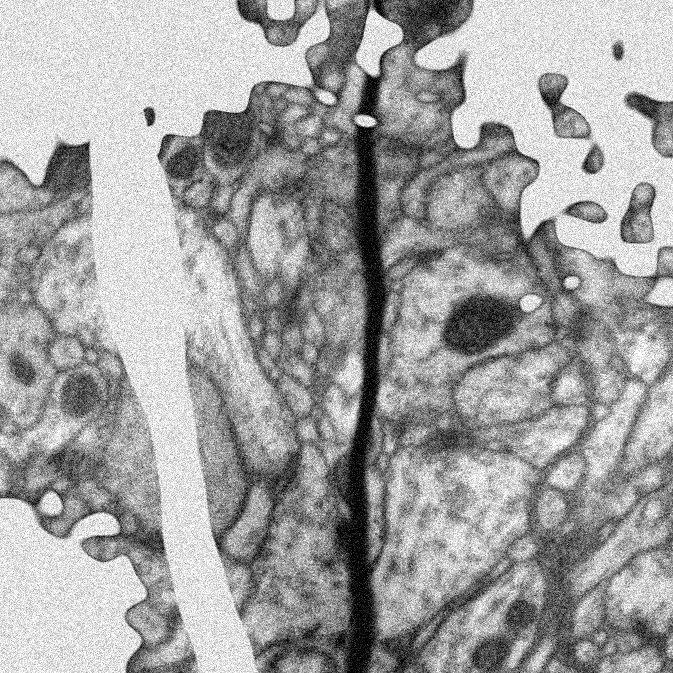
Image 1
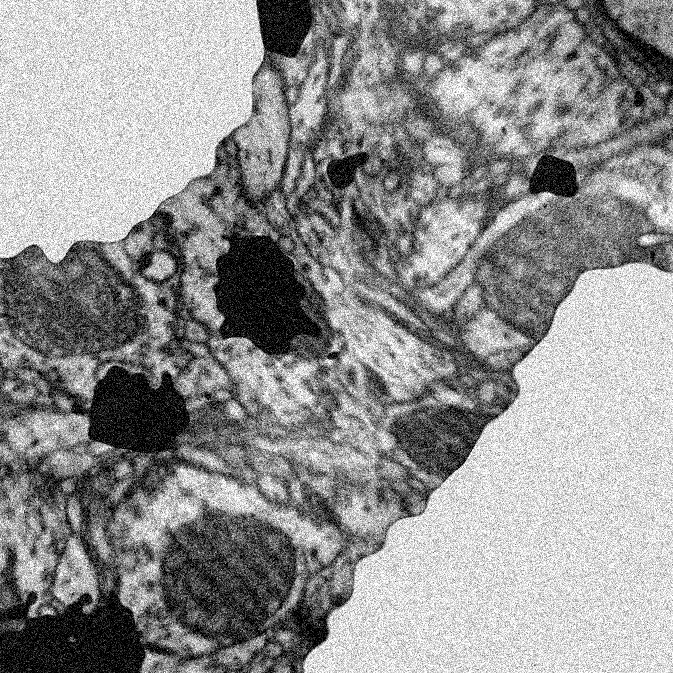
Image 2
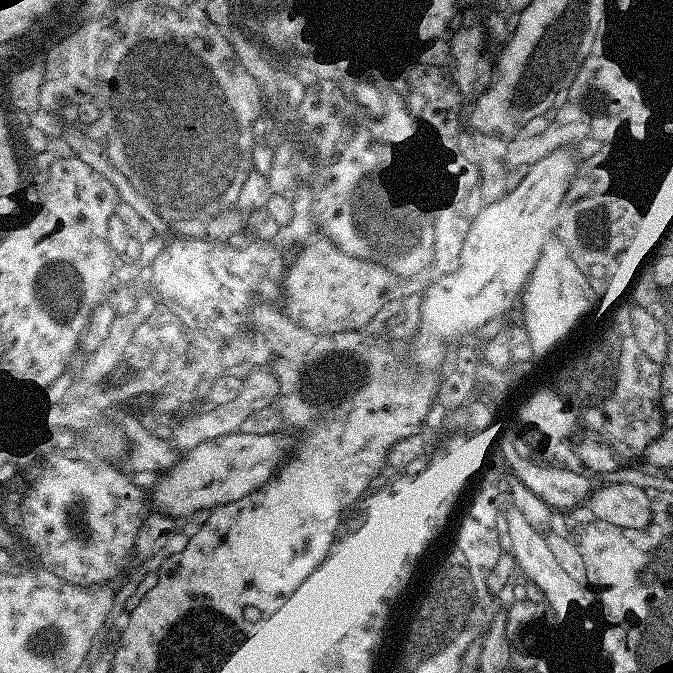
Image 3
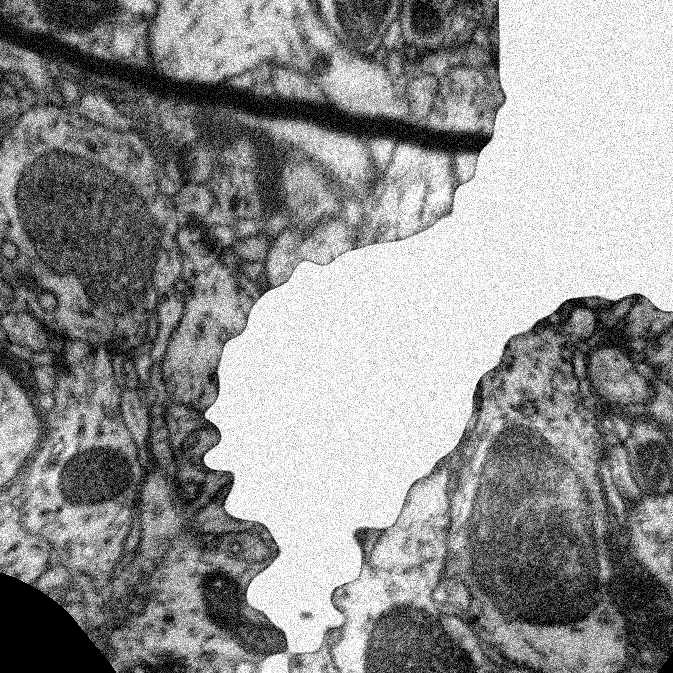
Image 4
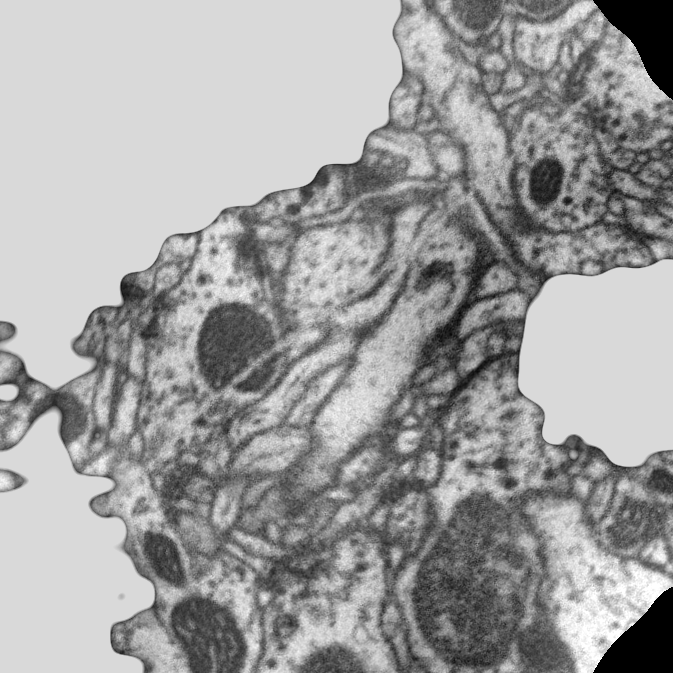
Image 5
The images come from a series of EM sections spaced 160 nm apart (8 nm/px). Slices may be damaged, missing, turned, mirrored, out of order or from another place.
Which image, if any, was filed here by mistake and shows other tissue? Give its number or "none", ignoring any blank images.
1

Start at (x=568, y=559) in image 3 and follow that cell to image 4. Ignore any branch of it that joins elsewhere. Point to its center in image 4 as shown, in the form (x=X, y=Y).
(x=668, y=406)

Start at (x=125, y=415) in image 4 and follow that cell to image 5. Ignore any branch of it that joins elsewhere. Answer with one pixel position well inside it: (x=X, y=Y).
(x=103, y=396)

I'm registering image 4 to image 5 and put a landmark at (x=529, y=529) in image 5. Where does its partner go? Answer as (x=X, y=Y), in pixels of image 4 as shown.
(x=561, y=471)

